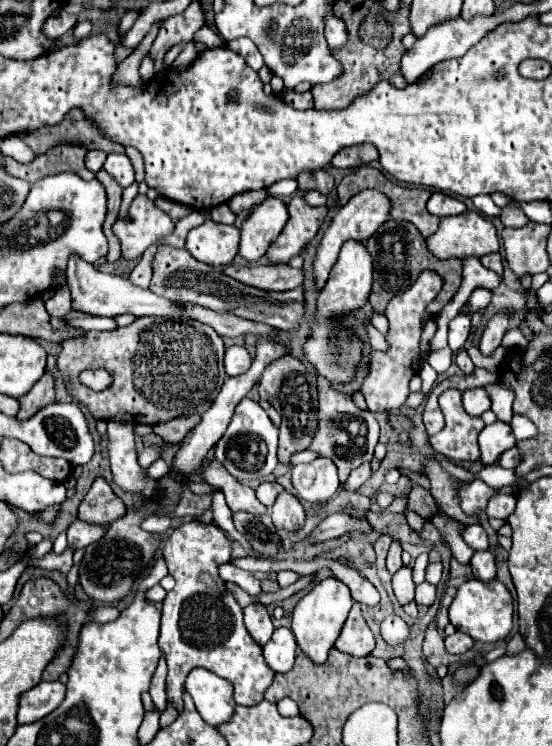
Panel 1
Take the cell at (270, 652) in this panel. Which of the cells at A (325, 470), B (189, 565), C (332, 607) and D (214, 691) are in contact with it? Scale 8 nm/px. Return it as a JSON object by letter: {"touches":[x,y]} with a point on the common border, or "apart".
{"A":"apart","B":{"touches":[266,661]},"C":{"touches":[295,638]},"D":"apart"}

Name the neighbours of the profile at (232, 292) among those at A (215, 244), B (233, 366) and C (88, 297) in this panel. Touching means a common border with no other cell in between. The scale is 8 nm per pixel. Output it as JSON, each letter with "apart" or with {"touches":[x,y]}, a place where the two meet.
{"A":{"touches":[201,261]},"B":"apart","C":{"touches":[165,297]}}

